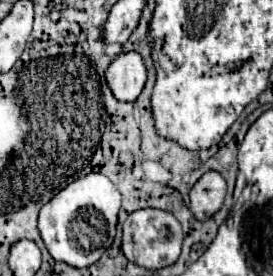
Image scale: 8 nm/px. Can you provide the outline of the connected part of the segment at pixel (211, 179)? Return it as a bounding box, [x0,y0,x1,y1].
[189,171,225,221]

